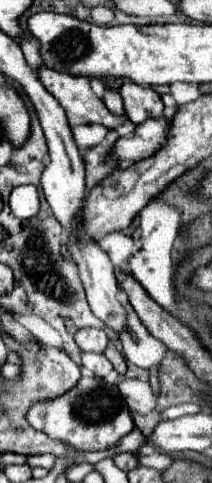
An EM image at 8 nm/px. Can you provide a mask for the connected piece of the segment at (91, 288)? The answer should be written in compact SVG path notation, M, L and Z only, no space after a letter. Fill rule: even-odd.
M90 242L86 246L70 246L72 248L72 260L78 264L80 268L80 278L82 278L82 284L84 284L84 290L86 290L86 298L88 298L88 304L92 308L92 312L108 326L112 328L118 336L122 336L126 330L128 330L128 312L124 308L124 304L118 300L118 292L120 292L120 286L118 286L118 280L114 276L114 266L110 262L110 258L106 258L106 254L100 250L100 246L96 246L96 242Z

